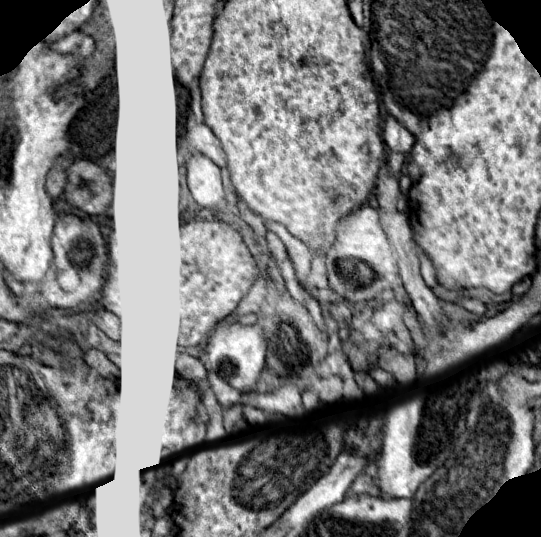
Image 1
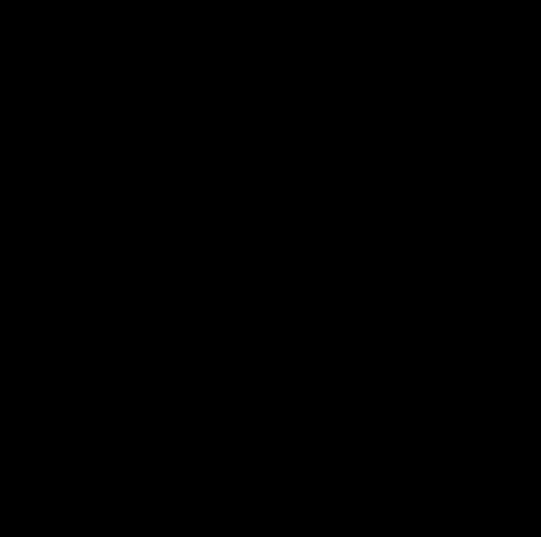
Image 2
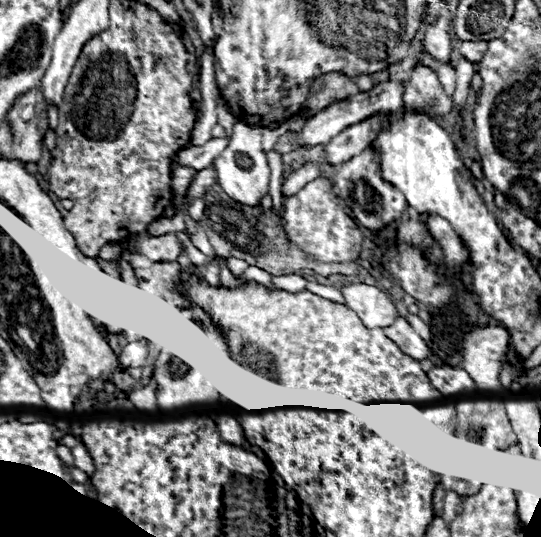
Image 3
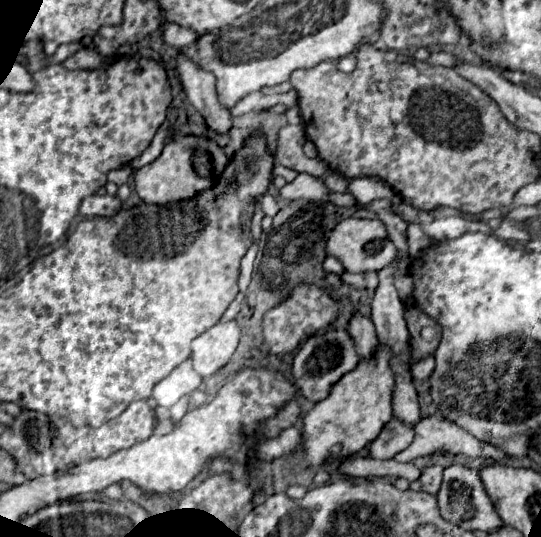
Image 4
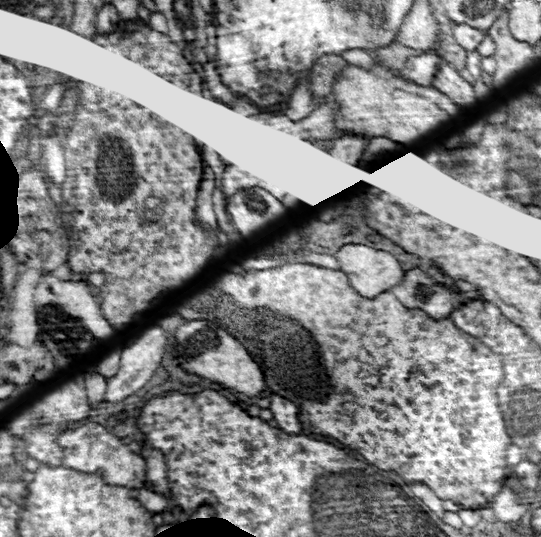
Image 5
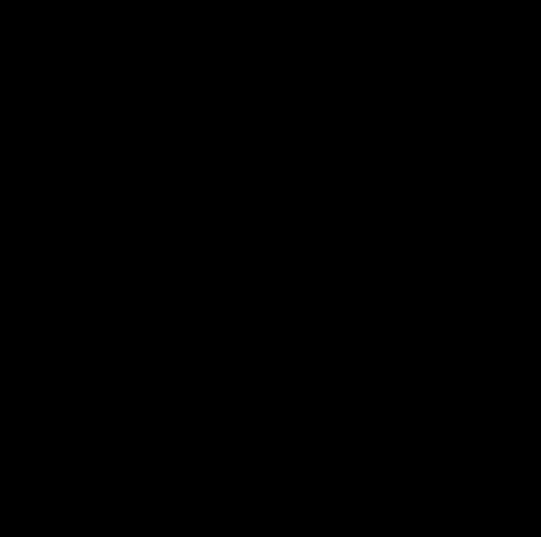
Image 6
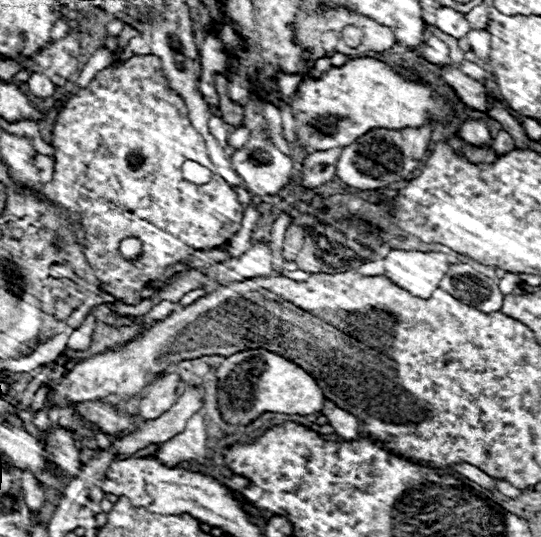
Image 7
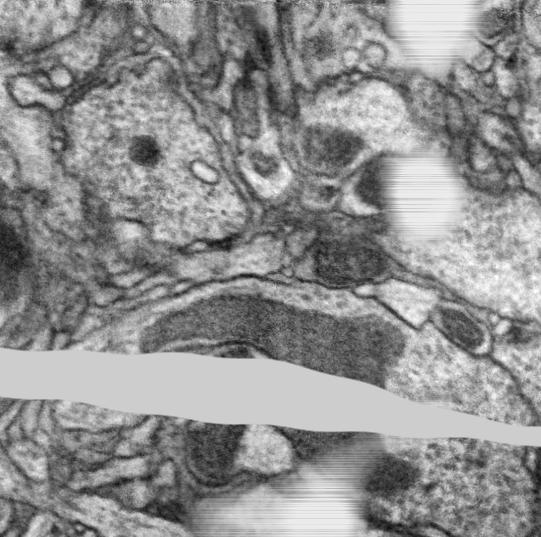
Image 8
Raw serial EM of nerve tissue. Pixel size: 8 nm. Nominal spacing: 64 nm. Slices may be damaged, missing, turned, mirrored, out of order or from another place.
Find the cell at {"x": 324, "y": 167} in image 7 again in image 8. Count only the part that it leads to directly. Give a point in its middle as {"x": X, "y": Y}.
{"x": 319, "y": 195}

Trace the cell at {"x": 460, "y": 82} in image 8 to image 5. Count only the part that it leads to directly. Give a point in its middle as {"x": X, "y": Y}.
{"x": 420, "y": 72}

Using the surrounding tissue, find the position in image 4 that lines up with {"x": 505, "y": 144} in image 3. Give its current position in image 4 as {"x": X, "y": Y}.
{"x": 342, "y": 507}

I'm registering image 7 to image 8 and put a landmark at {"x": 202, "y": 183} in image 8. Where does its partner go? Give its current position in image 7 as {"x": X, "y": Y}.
{"x": 195, "y": 185}

